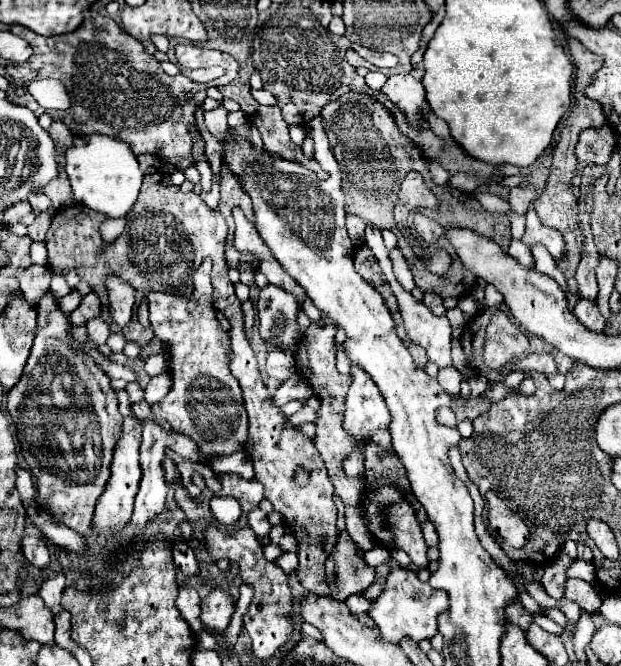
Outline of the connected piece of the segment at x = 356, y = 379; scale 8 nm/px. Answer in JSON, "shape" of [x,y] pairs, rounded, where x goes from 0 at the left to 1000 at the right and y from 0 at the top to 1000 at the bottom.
{"shape":[[[567,550],[567,577],[557,595],[557,625],[554,643],[583,664],[596,661],[599,646],[622,643],[628,634],[622,619],[622,604],[596,568],[580,550]]]}

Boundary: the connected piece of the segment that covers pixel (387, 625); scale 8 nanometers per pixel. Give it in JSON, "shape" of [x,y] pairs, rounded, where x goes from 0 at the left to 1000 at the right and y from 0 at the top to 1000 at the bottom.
{"shape":[[[638,850],[638,853],[628,853],[622,874],[618,874],[618,886],[602,901],[593,922],[605,934],[612,955],[622,958],[622,964],[641,967],[654,955],[663,958],[667,964],[696,958],[705,949],[702,928],[712,916],[718,916],[718,889],[715,886],[696,883],[689,874],[676,874],[667,856]]]}

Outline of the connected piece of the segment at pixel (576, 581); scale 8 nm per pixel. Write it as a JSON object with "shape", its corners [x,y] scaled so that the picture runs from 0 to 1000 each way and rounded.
{"shape":[[[915,868],[911,871],[911,886],[908,886],[908,898],[928,904],[940,919],[947,922],[963,922],[966,919],[966,907],[969,898],[960,889],[957,877],[940,874],[934,868]]]}

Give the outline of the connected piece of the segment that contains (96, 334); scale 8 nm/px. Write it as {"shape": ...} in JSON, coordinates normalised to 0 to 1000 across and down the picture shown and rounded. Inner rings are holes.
{"shape":[[[148,477],[142,486],[138,486],[138,495],[142,495],[142,508],[155,517],[155,520],[167,520],[174,505],[177,505],[177,489],[164,480],[164,477]]]}

